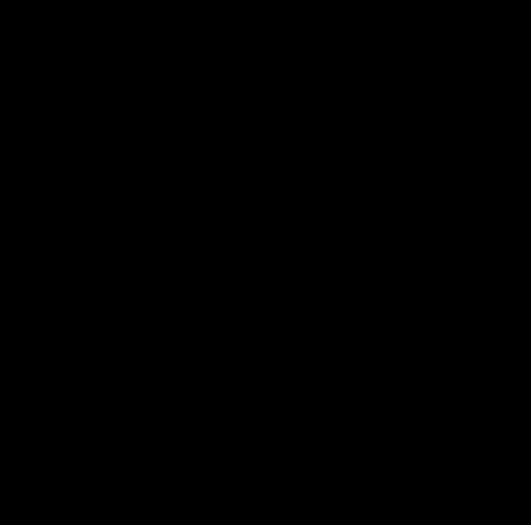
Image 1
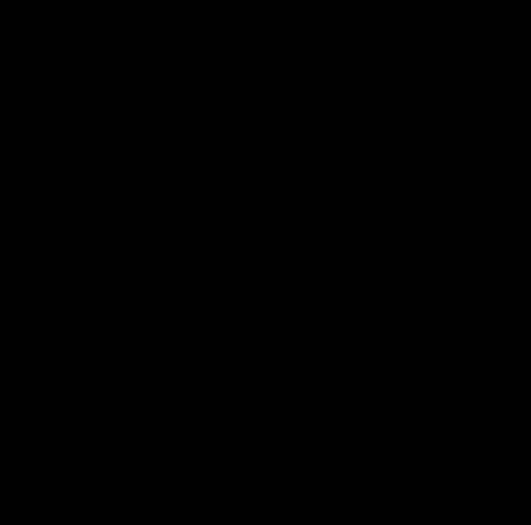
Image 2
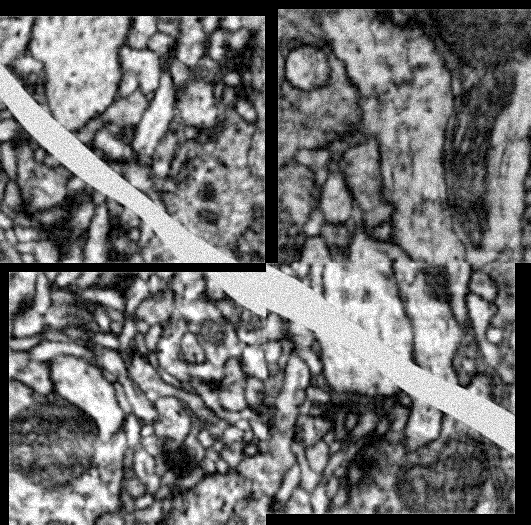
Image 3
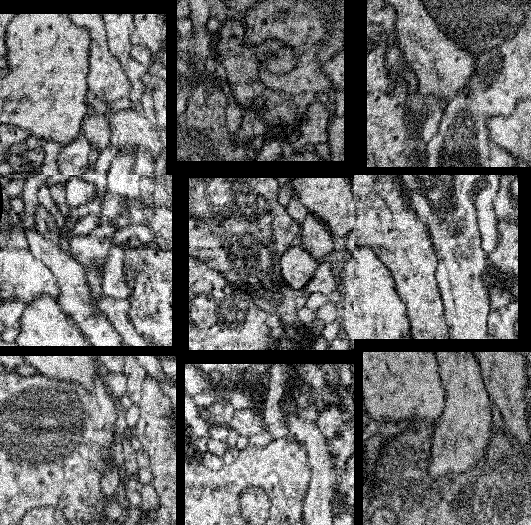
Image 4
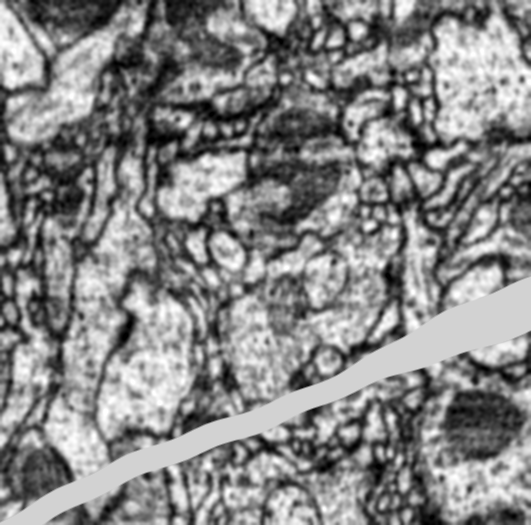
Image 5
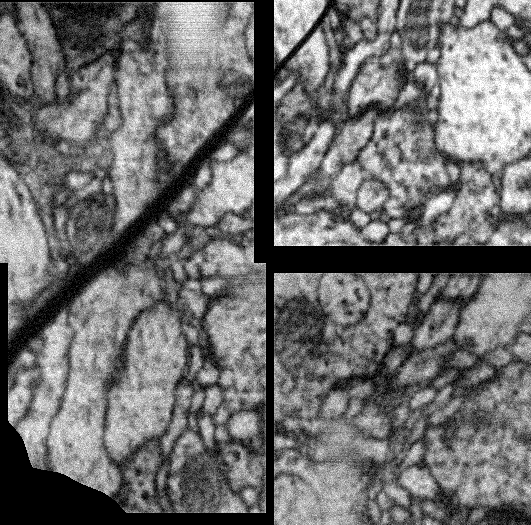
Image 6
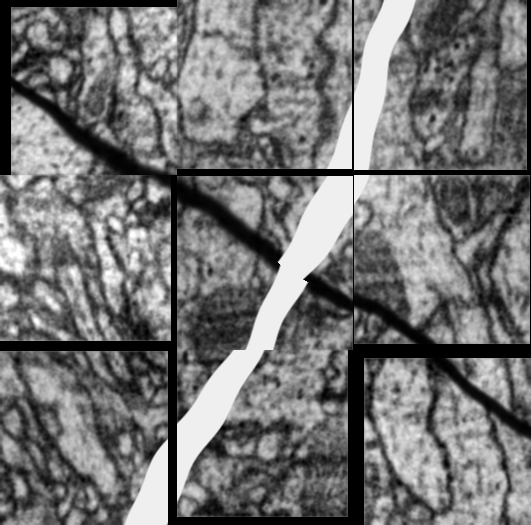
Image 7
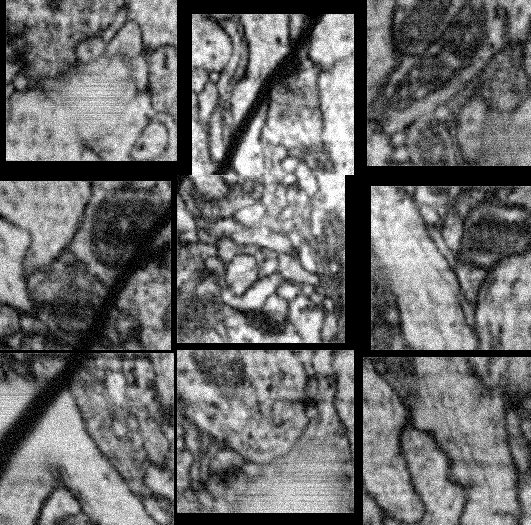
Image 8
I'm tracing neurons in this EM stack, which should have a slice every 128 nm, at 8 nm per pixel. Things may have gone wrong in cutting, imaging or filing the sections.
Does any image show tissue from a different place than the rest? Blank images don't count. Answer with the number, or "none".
none

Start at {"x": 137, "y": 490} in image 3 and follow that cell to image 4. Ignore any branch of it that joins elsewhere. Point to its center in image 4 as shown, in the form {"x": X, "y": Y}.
{"x": 112, "y": 478}

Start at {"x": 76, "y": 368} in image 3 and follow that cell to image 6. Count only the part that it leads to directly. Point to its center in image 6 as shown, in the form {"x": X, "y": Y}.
{"x": 507, "y": 291}

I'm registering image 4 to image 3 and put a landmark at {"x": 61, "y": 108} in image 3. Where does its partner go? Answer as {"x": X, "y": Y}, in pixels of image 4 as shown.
{"x": 42, "y": 105}

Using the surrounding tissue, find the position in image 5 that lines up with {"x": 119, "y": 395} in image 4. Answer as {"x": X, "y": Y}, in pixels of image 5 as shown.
{"x": 405, "y": 401}

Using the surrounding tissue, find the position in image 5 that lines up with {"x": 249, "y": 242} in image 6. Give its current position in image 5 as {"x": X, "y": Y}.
{"x": 254, "y": 234}

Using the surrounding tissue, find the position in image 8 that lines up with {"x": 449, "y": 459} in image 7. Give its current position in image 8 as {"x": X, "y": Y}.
{"x": 420, "y": 454}

